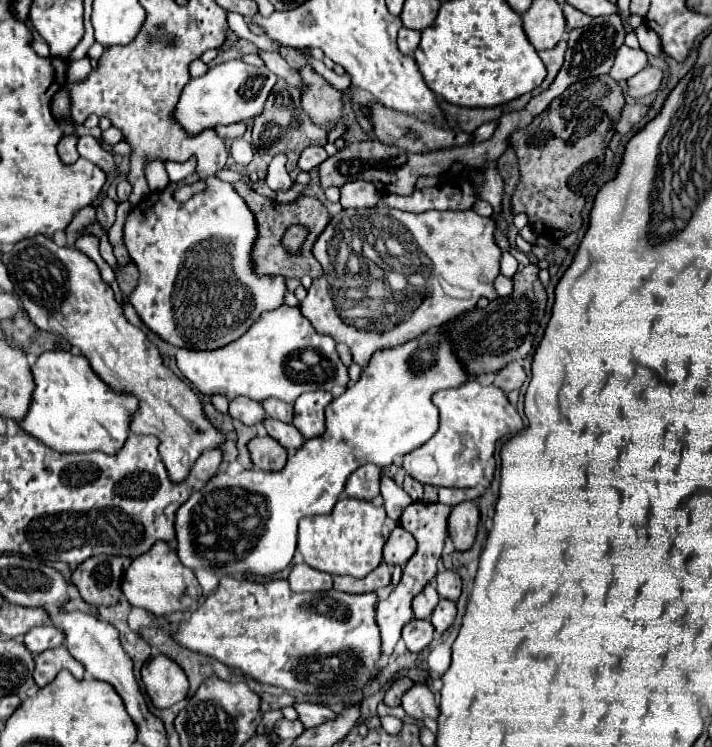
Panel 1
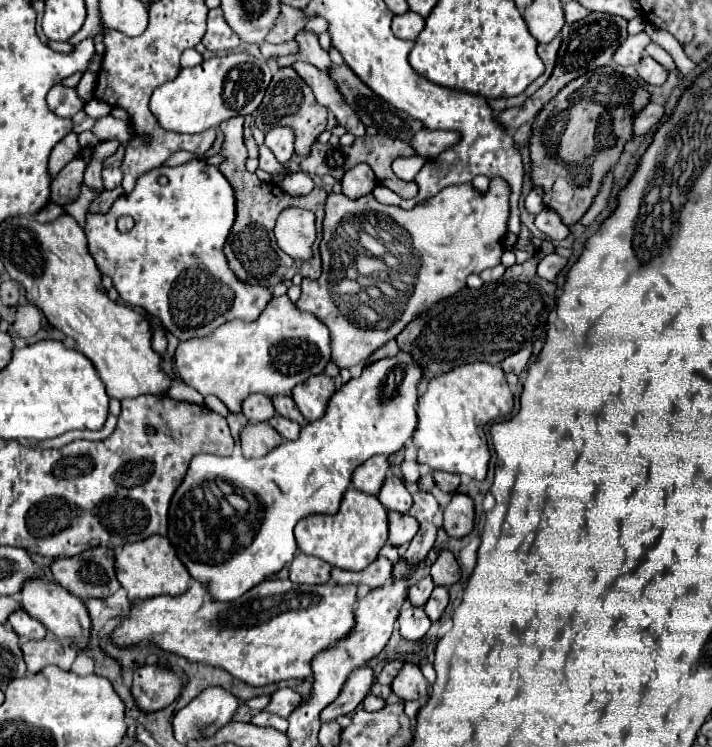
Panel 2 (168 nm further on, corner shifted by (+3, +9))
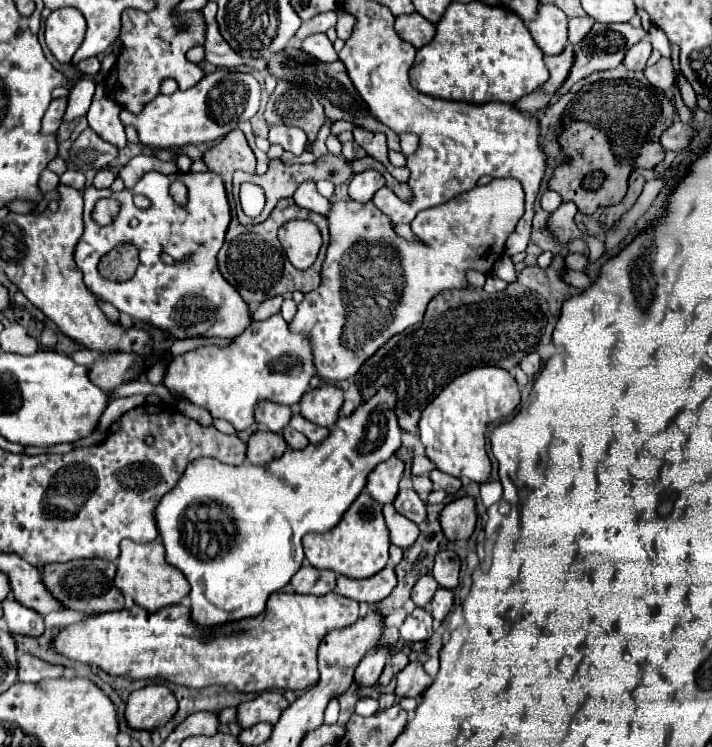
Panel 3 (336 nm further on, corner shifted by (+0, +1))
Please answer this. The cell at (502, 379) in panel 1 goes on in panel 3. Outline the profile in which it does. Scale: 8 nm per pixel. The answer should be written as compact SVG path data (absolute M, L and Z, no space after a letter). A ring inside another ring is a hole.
M535 352L535 354L529 354L527 358L523 358L521 368L523 368L523 372L525 372L527 376L535 376L535 374L539 372L539 368L541 368L541 358L539 358L539 354Z

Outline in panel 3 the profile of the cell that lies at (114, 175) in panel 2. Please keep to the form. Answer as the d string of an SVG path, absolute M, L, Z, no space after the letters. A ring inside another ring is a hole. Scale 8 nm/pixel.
M103 168L103 170L99 170L99 172L95 174L93 186L95 186L95 188L109 188L109 186L113 184L113 180L115 180L115 172Z

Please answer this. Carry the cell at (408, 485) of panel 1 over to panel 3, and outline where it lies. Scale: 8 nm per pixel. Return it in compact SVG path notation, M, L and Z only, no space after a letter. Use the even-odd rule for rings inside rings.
M417 456L417 458L413 460L413 468L411 468L411 472L413 472L415 476L419 476L419 474L427 474L427 472L431 472L431 468L435 468L435 464L433 464L429 458L425 458L425 456Z

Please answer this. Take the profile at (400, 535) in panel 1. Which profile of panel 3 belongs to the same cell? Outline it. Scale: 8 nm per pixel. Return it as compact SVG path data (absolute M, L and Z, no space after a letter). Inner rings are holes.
M385 504L383 506L383 516L385 516L385 522L387 522L387 528L389 528L389 536L391 536L391 542L399 548L407 548L411 546L417 536L419 536L419 528L415 522L407 520L405 516L401 516L393 504Z

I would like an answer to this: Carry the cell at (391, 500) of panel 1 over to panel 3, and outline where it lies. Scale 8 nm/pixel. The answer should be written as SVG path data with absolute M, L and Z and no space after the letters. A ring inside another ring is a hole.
M401 488L399 490L399 496L395 500L395 508L399 514L413 520L415 524L423 524L427 520L425 502L417 496L417 492L413 488Z

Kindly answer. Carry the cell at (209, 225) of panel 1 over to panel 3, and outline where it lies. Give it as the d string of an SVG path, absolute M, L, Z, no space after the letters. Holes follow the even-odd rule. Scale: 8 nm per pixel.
M147 172L131 190L125 188L123 192L87 186L83 190L83 201L85 232L75 246L75 264L83 272L83 280L97 300L109 302L133 320L157 326L179 340L197 336L235 338L251 324L249 306L217 270L217 252L225 242L225 232L231 220L225 186L219 174L175 172L165 176L159 172ZM175 180L181 180L189 190L189 202L185 208L179 208L169 196L169 186ZM135 194L147 196L151 208L135 208ZM106 197L117 198L121 202L121 212L109 226L97 226L91 218L93 204ZM131 218L137 218L139 222L135 228L129 224ZM121 242L131 242L139 250L139 266L131 280L111 282L99 274L97 264L105 252ZM163 252L173 258L171 266L161 260Z

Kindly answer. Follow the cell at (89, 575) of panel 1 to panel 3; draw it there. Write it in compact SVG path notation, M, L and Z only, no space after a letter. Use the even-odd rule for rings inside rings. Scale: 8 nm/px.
M71 560L65 564L45 564L43 566L43 584L65 608L77 612L109 612L121 610L125 600L123 594L113 584L115 564L107 560Z

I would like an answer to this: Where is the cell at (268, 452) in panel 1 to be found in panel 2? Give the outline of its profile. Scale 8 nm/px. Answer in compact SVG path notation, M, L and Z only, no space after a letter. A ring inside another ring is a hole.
M258 422L244 426L244 430L240 432L240 442L242 454L246 458L260 458L280 446L282 436L268 422Z

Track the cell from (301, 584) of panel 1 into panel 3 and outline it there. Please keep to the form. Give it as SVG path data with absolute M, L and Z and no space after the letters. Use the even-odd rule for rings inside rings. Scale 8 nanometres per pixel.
M301 566L301 570L291 578L291 586L299 594L327 594L335 588L337 574L331 570L317 570L313 566Z

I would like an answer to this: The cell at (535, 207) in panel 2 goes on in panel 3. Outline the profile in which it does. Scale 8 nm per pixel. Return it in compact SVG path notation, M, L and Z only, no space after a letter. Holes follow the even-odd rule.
M547 190L547 192L543 194L543 198L541 198L541 206L543 206L545 212L555 212L561 202L563 202L561 196L559 196L557 192L553 192L553 190Z

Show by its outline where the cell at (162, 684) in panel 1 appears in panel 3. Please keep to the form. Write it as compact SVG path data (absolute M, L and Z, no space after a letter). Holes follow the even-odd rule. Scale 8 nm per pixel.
M151 684L135 690L125 708L125 720L131 730L155 730L165 726L177 712L177 700L163 684Z

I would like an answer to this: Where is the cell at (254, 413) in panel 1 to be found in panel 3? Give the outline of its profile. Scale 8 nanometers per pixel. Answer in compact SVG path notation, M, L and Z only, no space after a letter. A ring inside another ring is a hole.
M261 402L259 408L257 408L257 412L255 412L255 418L267 430L281 432L289 424L291 408L279 406L279 404L273 404L273 402Z

